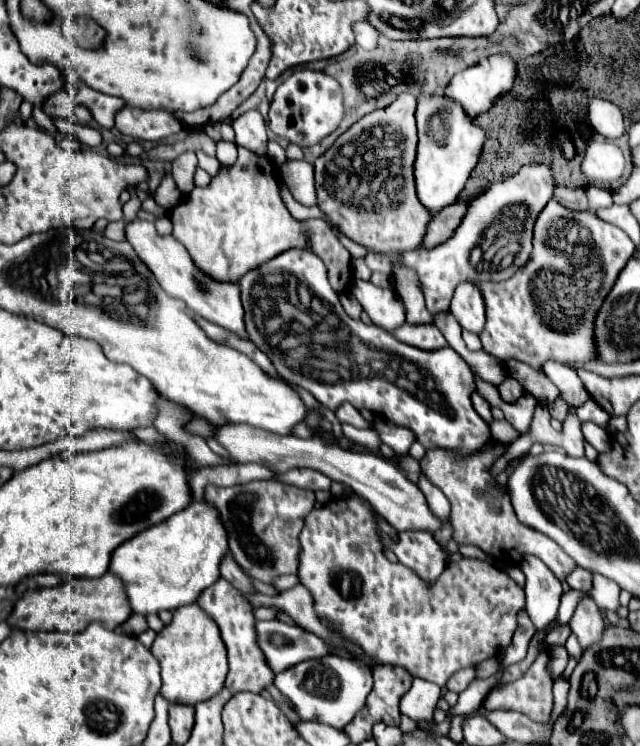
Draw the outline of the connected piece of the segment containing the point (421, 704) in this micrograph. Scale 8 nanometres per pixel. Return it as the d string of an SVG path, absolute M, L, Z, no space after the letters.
M415 678L411 690L401 700L401 712L413 718L415 722L433 720L433 710L439 698L441 698L441 688L437 684Z

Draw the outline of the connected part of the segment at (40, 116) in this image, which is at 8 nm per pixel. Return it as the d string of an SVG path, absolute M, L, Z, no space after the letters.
M34 108L32 117L34 118L36 124L40 126L40 128L42 128L44 131L48 133L56 132L56 127L52 118L48 117L41 109Z

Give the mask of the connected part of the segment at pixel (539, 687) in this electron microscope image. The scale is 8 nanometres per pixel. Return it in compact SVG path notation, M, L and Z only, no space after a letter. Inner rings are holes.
M547 650L539 652L537 660L531 664L531 668L515 682L507 682L507 684L501 684L501 686L495 686L491 688L491 692L487 694L487 700L485 700L485 708L487 710L517 710L529 718L533 718L533 722L549 722L551 718L551 712L553 712L553 678L549 674L549 654Z

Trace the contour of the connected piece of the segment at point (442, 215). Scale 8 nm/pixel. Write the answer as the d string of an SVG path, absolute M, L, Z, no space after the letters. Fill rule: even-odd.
M457 202L457 204L445 206L441 212L433 214L433 218L429 220L429 226L427 226L427 232L425 232L425 238L423 238L421 246L423 248L433 248L433 246L439 246L441 242L449 240L449 236L459 226L465 212L467 212L467 202Z

